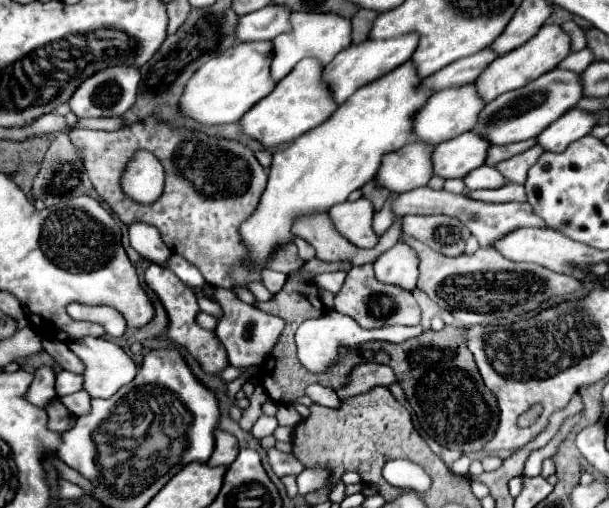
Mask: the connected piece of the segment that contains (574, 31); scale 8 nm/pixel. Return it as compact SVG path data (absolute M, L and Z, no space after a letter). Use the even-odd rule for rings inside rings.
M568 21L562 27L572 37L572 51L580 51L580 49L586 47L586 33L574 21Z

